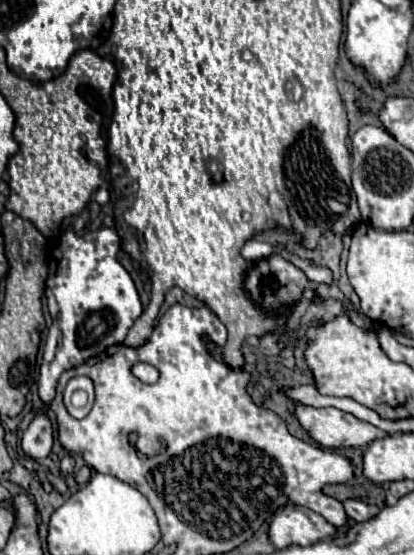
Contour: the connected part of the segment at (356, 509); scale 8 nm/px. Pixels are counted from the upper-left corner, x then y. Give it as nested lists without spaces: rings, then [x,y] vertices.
[[[346,500],[344,510],[346,510],[348,518],[354,522],[368,522],[370,518],[374,518],[374,512],[368,508],[368,504],[364,504],[360,500]]]

